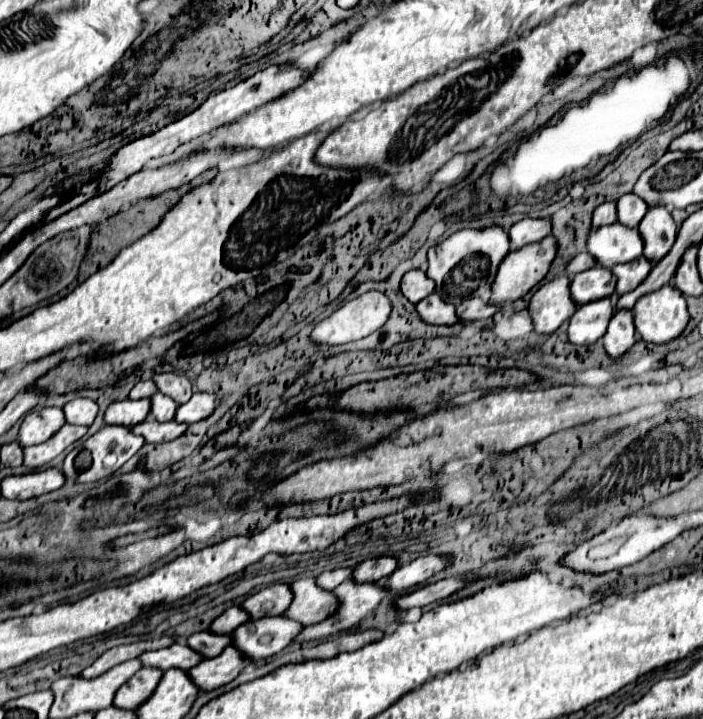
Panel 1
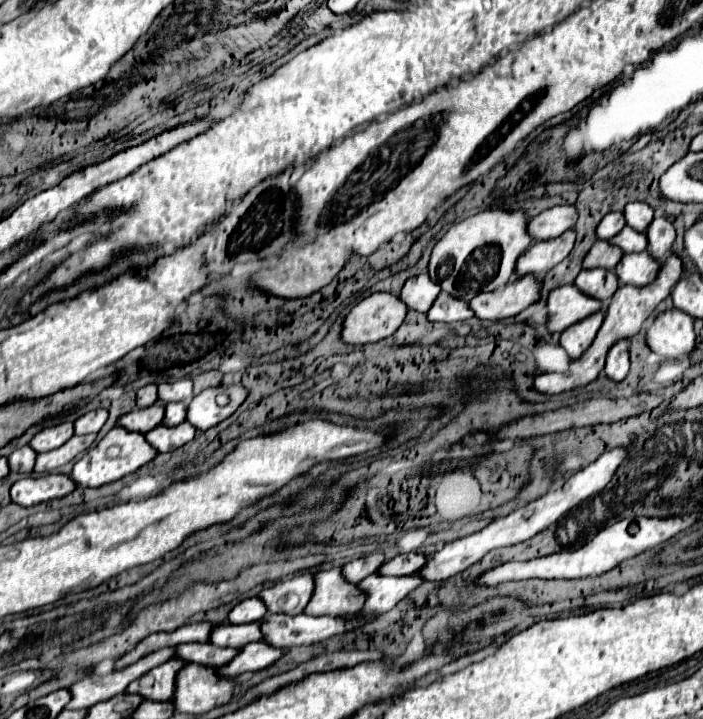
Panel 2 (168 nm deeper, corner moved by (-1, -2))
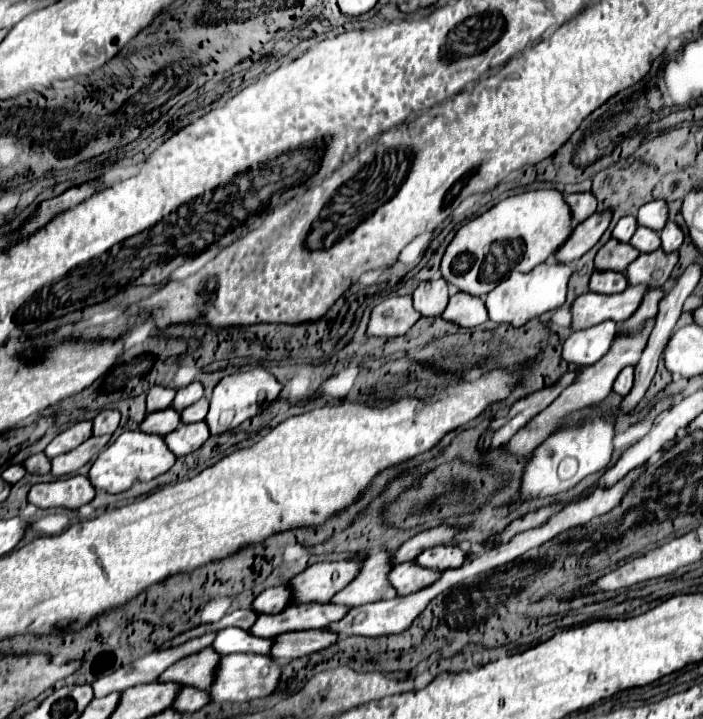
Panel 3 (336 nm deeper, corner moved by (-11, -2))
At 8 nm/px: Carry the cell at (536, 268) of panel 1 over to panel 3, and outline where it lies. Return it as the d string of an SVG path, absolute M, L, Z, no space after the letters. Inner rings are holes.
M605 210L605 212L595 212L591 214L587 220L583 220L575 230L573 234L569 236L569 240L559 248L559 252L555 254L555 258L559 262L575 262L579 260L583 254L587 254L597 242L599 238L603 236L603 232L607 230L611 222L611 212Z

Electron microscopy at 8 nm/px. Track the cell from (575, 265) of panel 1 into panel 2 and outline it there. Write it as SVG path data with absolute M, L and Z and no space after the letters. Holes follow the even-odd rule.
M597 240L589 254L583 260L583 270L593 270L593 268L603 268L603 270L613 270L619 262L623 252L617 246L611 246L605 240Z

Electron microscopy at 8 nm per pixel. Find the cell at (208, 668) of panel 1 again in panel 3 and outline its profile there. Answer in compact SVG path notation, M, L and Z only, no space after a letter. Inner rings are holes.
M299 630L299 632L287 632L275 638L275 644L271 648L271 656L275 660L291 660L301 658L319 650L325 650L333 646L339 640L339 636L331 630Z

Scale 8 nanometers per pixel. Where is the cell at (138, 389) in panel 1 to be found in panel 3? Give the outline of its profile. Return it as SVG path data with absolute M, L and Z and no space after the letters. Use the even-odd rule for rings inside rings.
M153 386L147 394L147 412L157 412L163 408L169 408L175 398L173 388L163 388L163 386Z

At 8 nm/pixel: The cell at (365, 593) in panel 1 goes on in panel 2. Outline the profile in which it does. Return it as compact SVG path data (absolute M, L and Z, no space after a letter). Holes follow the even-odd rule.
M371 574L359 582L361 590L365 590L365 610L373 610L373 614L381 616L383 612L391 610L401 598L405 598L413 588L417 588L423 580L415 574L401 576L401 578L383 578Z

